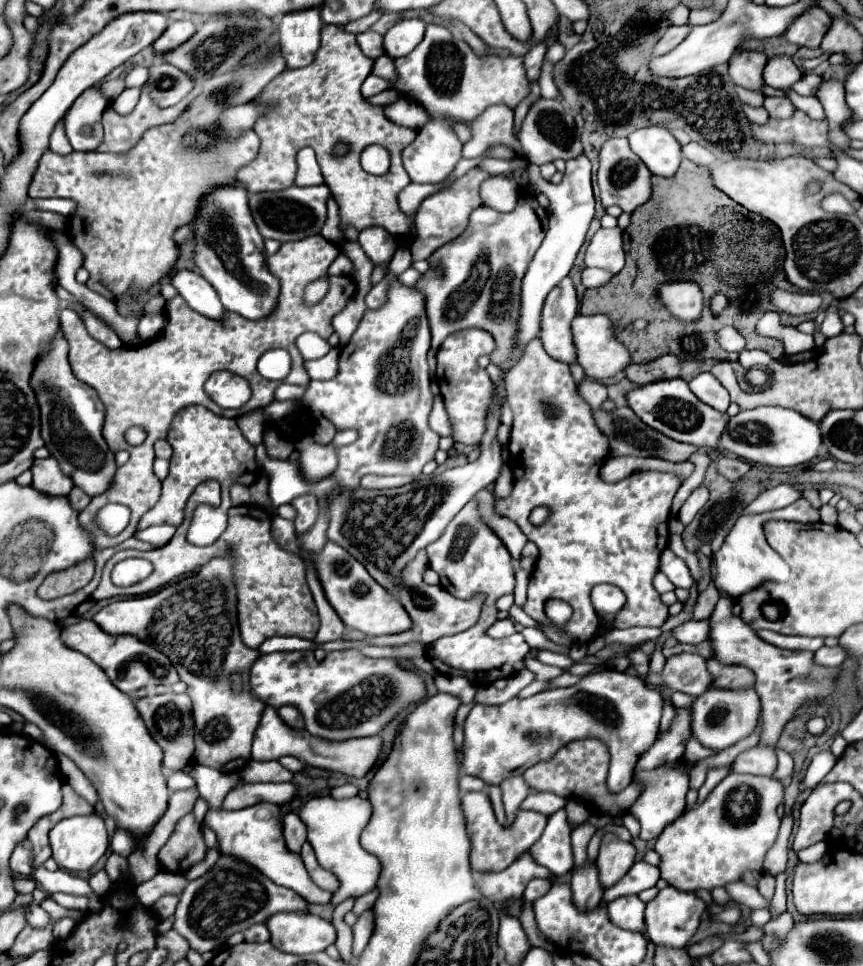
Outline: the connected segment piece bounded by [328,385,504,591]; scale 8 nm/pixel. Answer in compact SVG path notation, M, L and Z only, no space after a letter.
M492 385L492 403L486 419L486 431L478 445L480 457L474 463L446 469L442 473L432 473L432 477L418 477L416 481L396 489L368 491L360 487L344 495L340 493L332 499L328 539L358 559L388 591L400 583L400 571L406 567L406 563L412 561L420 549L442 535L450 519L474 497L474 493L496 481L500 467L504 465L500 457L502 445L496 439L502 409L502 397L498 395L498 389L500 385Z

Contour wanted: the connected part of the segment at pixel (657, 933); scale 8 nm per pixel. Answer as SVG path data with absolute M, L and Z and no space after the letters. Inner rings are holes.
M666 887L652 899L646 907L646 931L648 939L660 947L686 947L700 925L700 915L704 913L704 901L694 893L678 891L676 887Z

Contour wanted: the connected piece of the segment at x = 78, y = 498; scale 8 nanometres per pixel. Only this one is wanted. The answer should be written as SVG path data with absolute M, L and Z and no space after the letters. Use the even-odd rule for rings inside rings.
M74 487L72 491L70 491L70 495L68 495L68 499L70 499L70 503L72 503L72 507L76 507L76 511L80 513L88 503L90 503L90 497L82 491L82 489L78 489L78 487Z

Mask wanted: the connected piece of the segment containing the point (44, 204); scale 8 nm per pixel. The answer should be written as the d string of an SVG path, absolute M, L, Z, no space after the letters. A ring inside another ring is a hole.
M34 199L34 205L38 209L50 209L50 211L62 213L66 217L74 213L74 203L66 201L66 199Z

